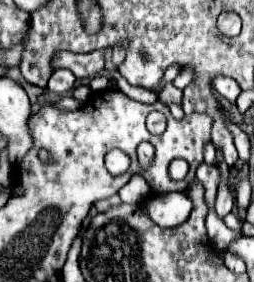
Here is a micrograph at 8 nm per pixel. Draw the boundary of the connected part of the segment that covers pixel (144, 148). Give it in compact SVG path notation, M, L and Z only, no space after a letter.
M142 142L137 148L137 156L140 164L146 168L154 156L154 147L149 142Z

